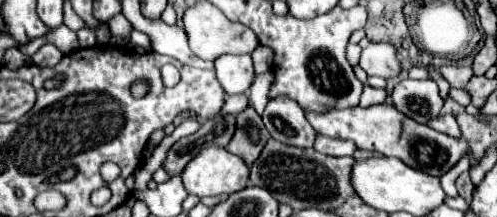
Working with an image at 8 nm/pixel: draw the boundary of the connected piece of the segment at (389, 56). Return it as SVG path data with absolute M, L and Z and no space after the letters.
M371 43L363 49L359 65L367 71L367 75L377 75L383 79L397 77L401 69L401 61L397 57L397 49L391 43Z

